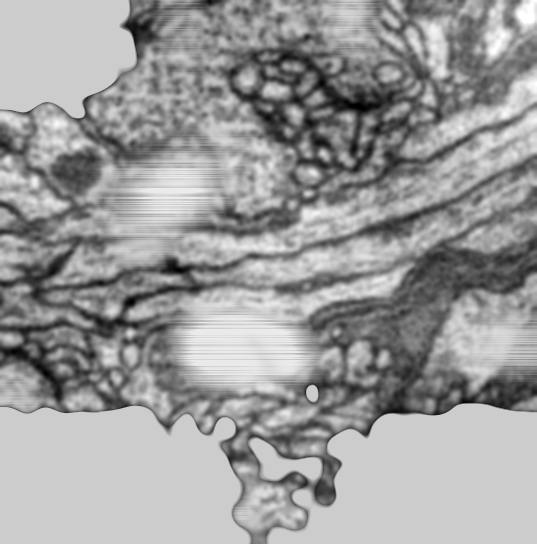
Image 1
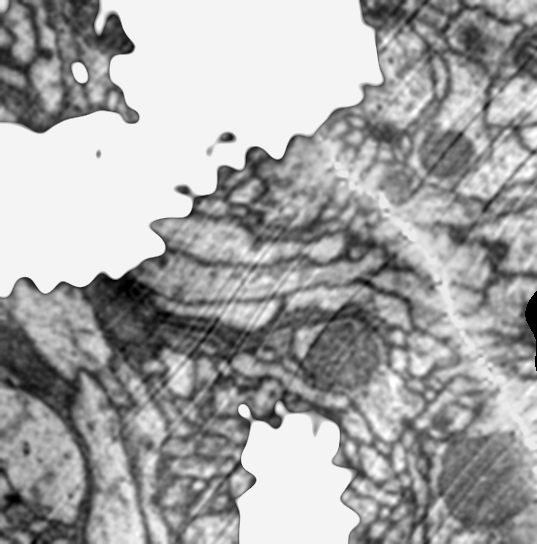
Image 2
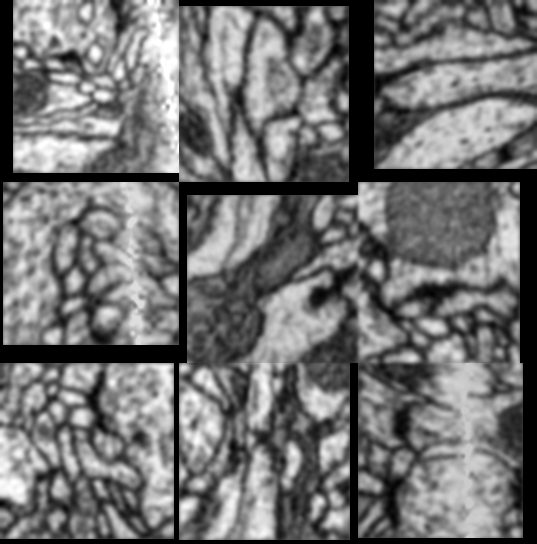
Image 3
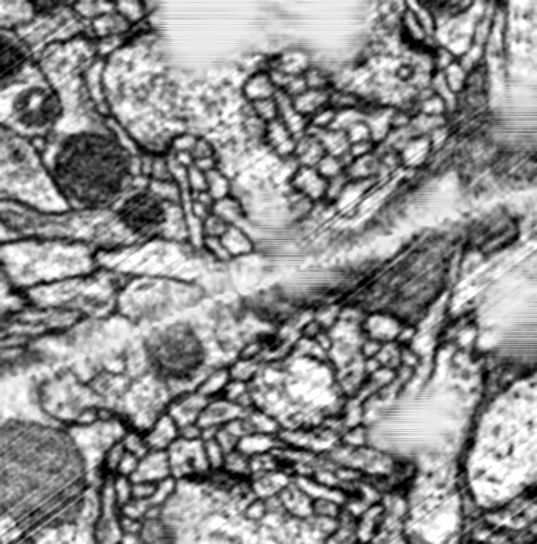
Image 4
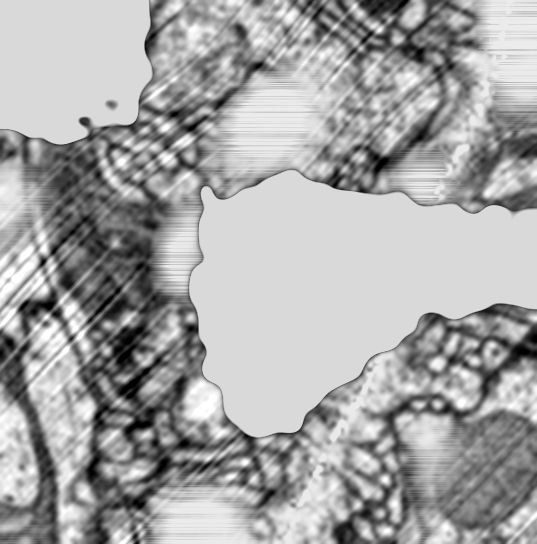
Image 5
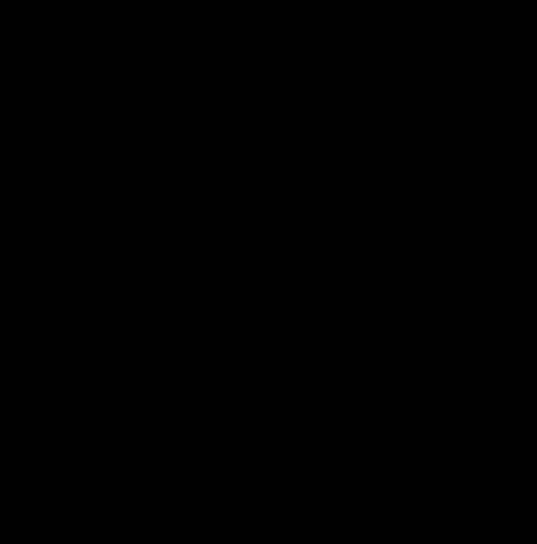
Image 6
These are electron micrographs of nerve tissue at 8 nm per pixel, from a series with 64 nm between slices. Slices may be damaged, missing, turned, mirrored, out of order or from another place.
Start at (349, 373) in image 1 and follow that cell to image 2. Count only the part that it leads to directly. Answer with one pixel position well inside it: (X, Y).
(180, 380)

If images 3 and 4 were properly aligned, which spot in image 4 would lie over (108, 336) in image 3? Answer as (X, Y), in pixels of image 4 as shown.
(360, 106)

